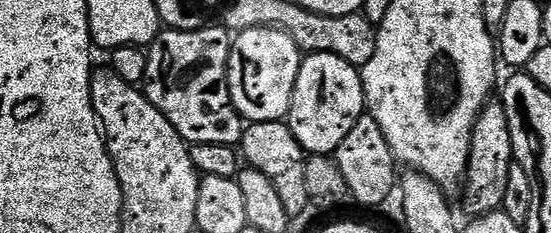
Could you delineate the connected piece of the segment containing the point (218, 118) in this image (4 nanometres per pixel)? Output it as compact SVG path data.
M210 25L198 31L174 31L165 29L147 48L146 75L143 90L151 105L171 121L174 129L186 143L214 143L232 147L240 144L243 120L233 107L229 92L229 48L230 32L224 26Z

